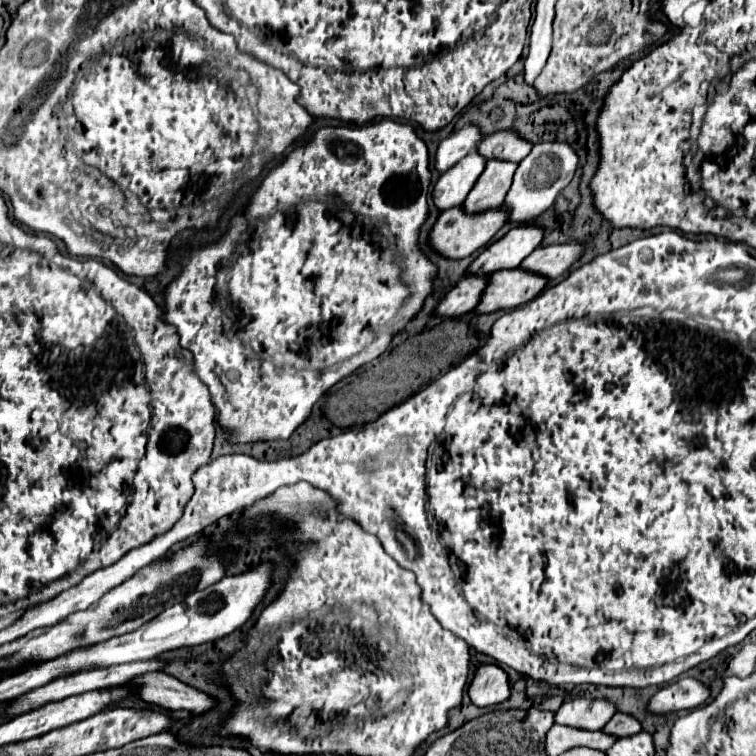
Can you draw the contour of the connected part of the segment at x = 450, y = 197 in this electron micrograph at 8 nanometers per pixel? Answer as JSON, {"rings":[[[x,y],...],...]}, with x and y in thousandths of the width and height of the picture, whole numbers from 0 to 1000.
{"rings":[[[634,201],[618,204],[597,225],[583,230],[573,251],[573,267],[581,278],[591,278],[615,267],[620,251],[628,246],[631,235],[639,230],[644,212]]]}

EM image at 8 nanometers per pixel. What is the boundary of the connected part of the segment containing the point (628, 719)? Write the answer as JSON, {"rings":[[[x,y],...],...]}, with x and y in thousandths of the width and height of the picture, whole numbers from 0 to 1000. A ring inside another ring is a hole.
{"rings":[[[816,942],[800,960],[798,960],[800,968],[806,971],[816,971],[816,976],[827,976],[827,974],[835,974],[835,971],[843,971],[848,968],[848,955],[843,955],[843,950],[837,950],[835,944],[824,944],[824,942]]]}

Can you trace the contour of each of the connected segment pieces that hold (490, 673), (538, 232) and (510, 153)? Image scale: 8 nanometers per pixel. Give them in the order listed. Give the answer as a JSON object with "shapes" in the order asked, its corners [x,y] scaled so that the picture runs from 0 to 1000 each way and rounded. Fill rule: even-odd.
{"shapes":[[[[634,878],[628,884],[626,899],[618,913],[628,934],[652,934],[673,923],[673,899],[671,892],[652,878]]],[[[687,296],[676,302],[663,317],[642,328],[631,344],[626,344],[626,352],[620,352],[620,362],[649,362],[665,354],[684,354],[710,325],[716,325],[718,315],[718,299]]],[[[657,172],[647,180],[639,183],[634,190],[634,201],[647,212],[647,209],[663,209],[663,212],[676,212],[676,214],[689,214],[705,196],[705,188],[694,185],[687,180],[684,172]]]]}

